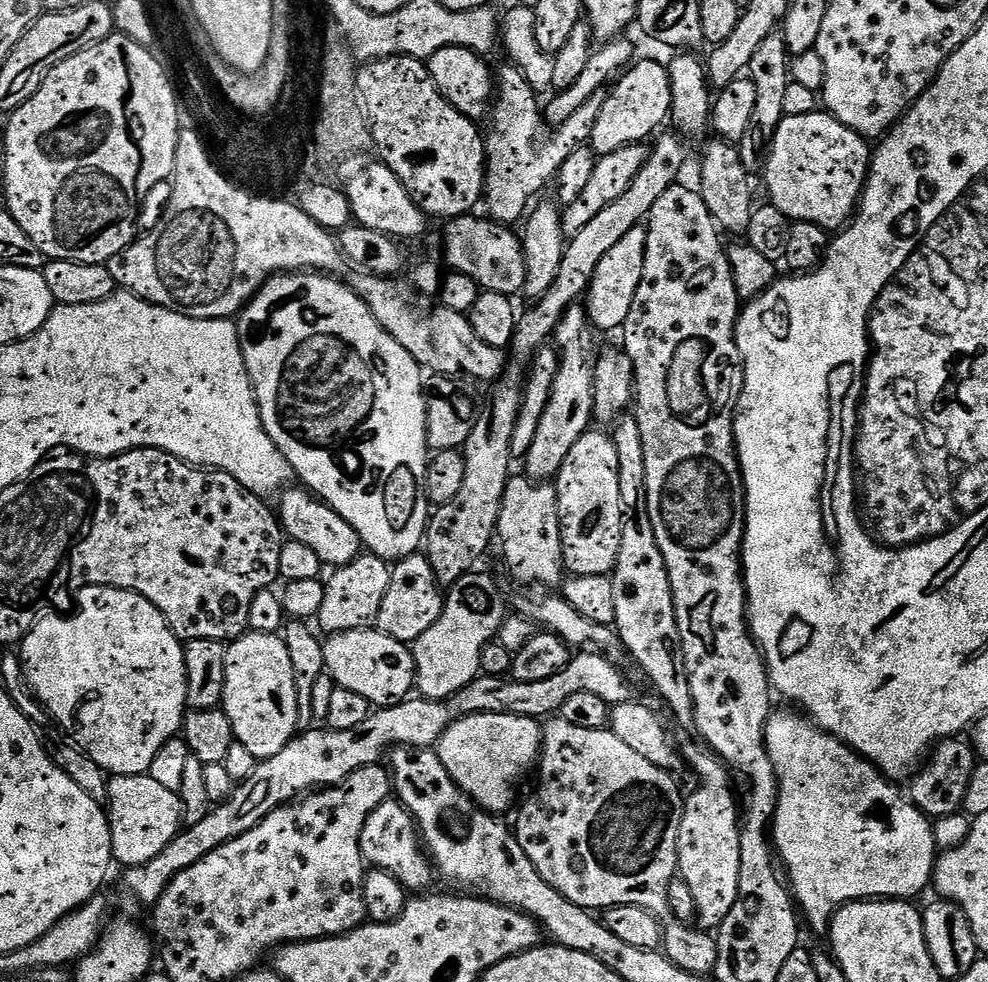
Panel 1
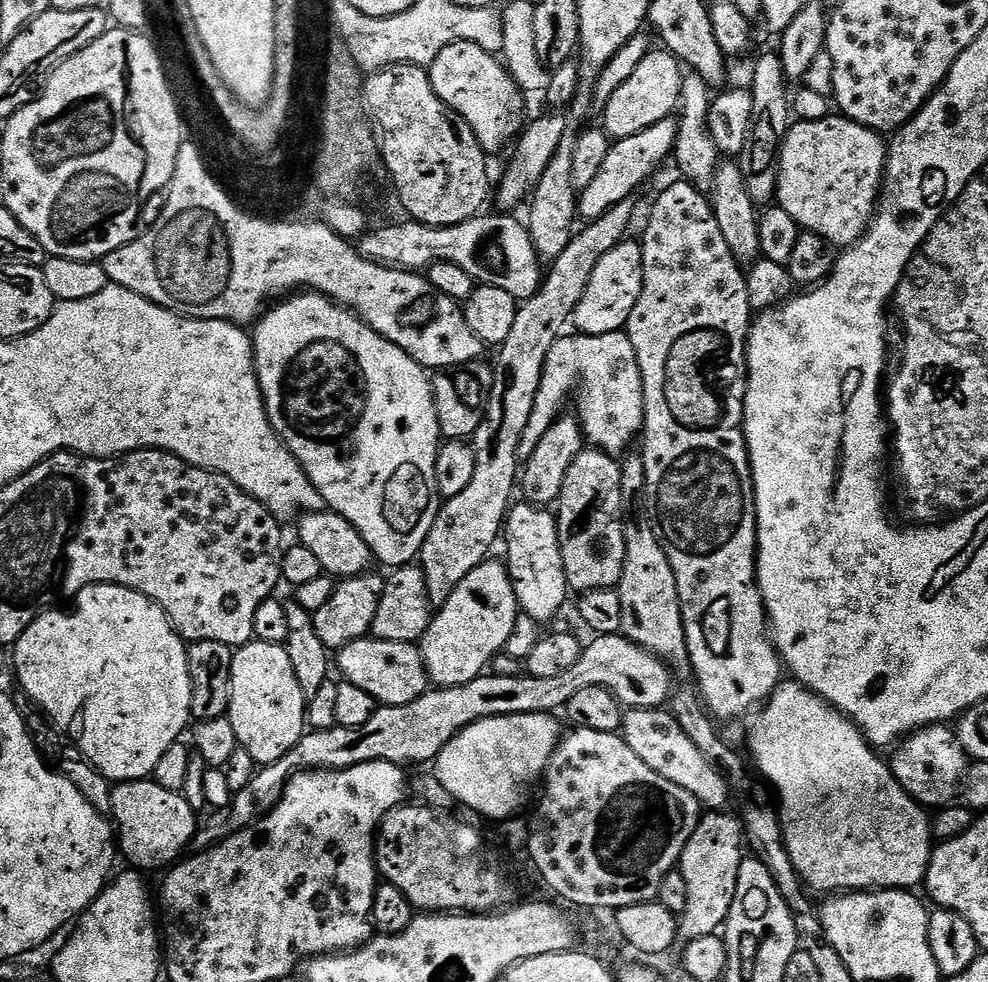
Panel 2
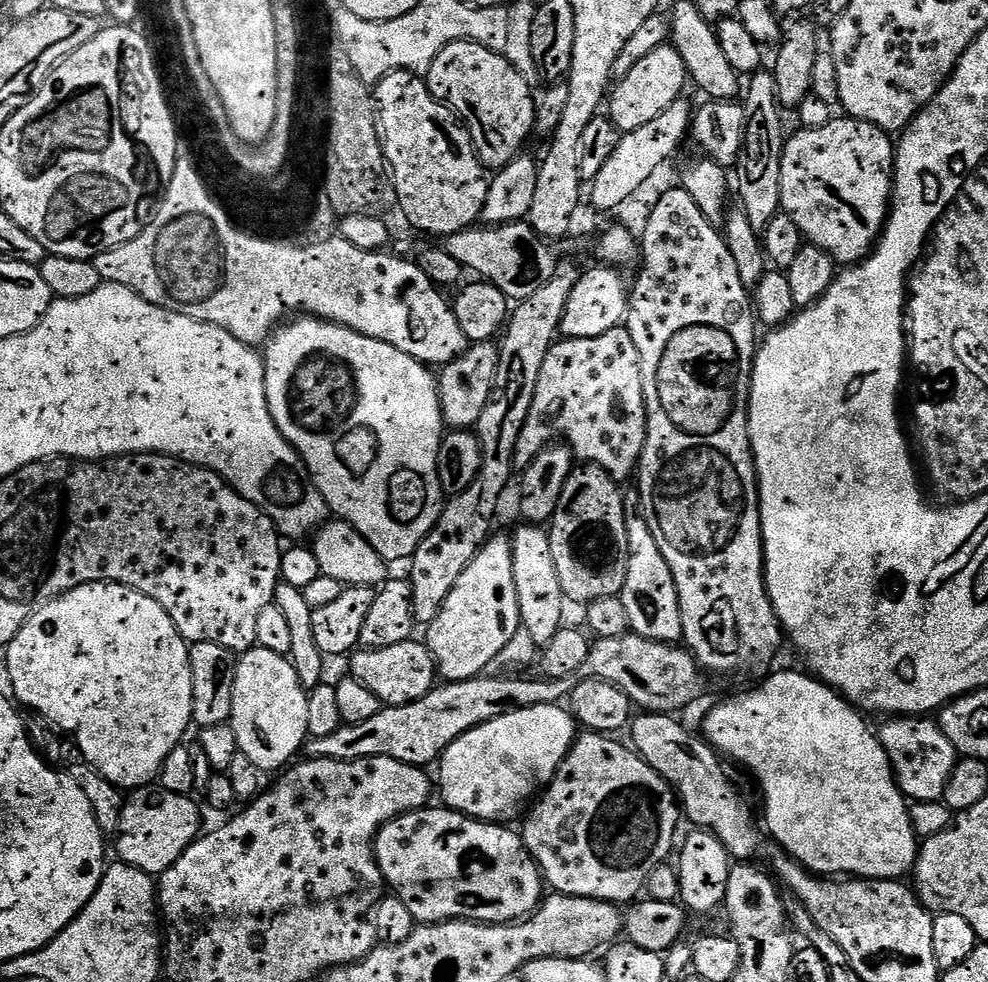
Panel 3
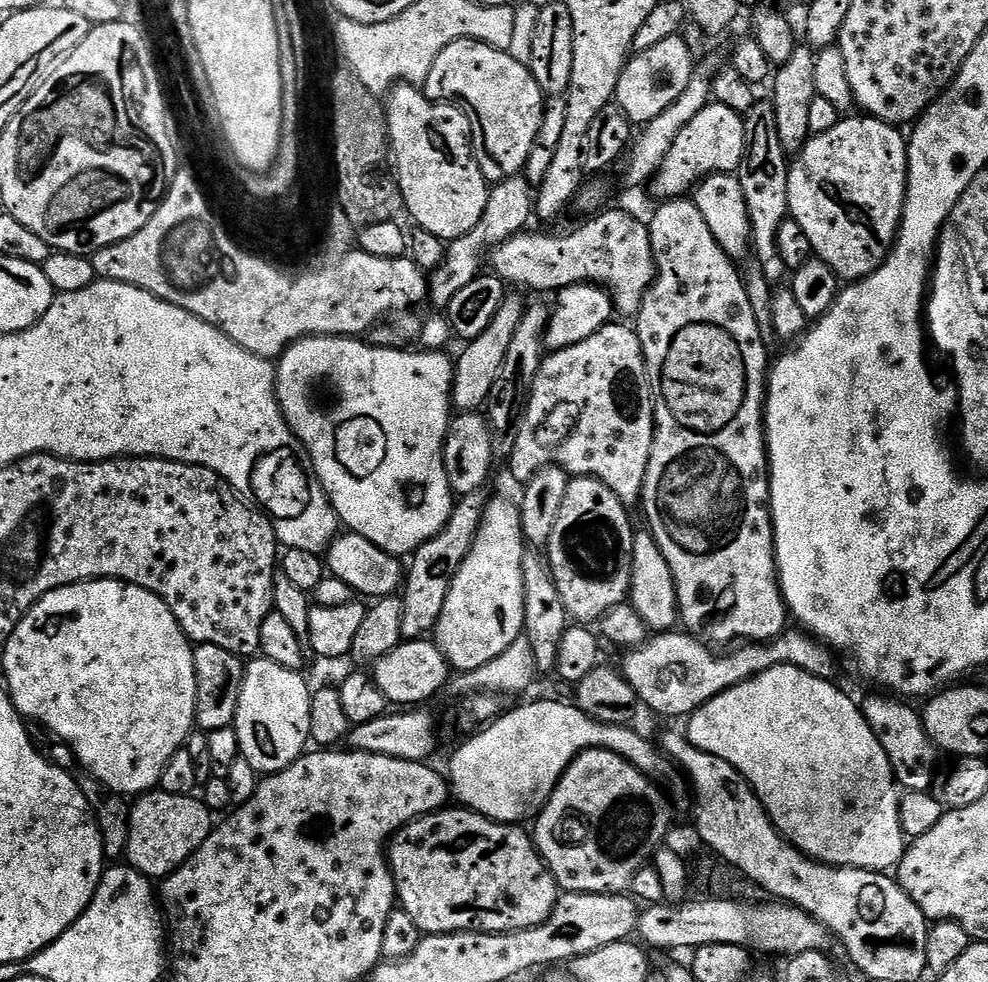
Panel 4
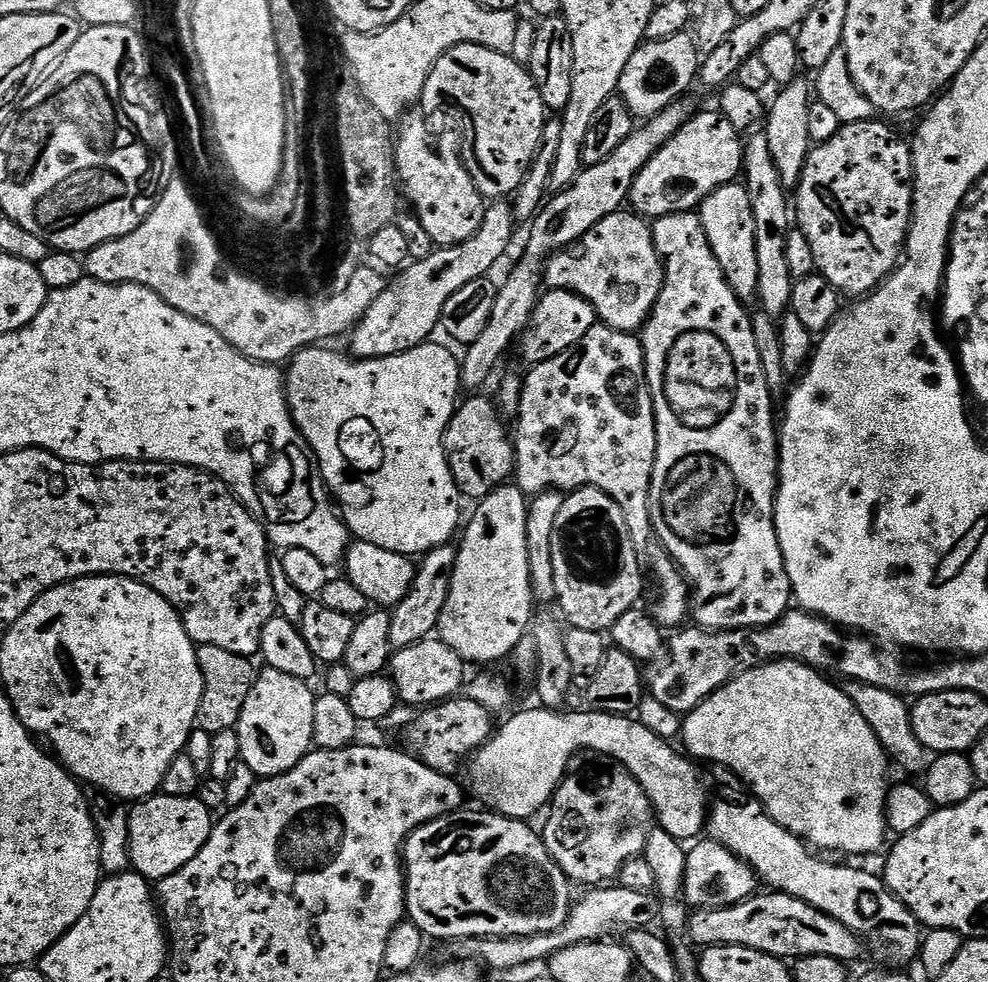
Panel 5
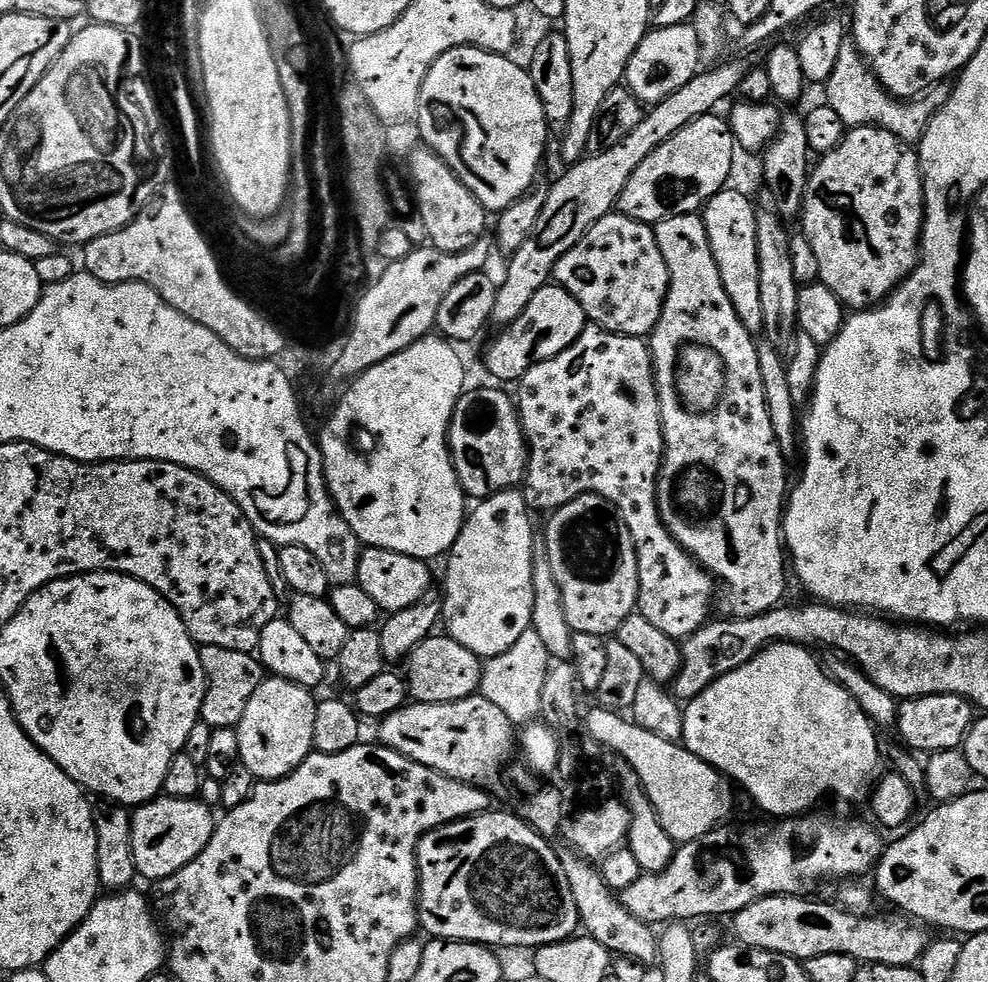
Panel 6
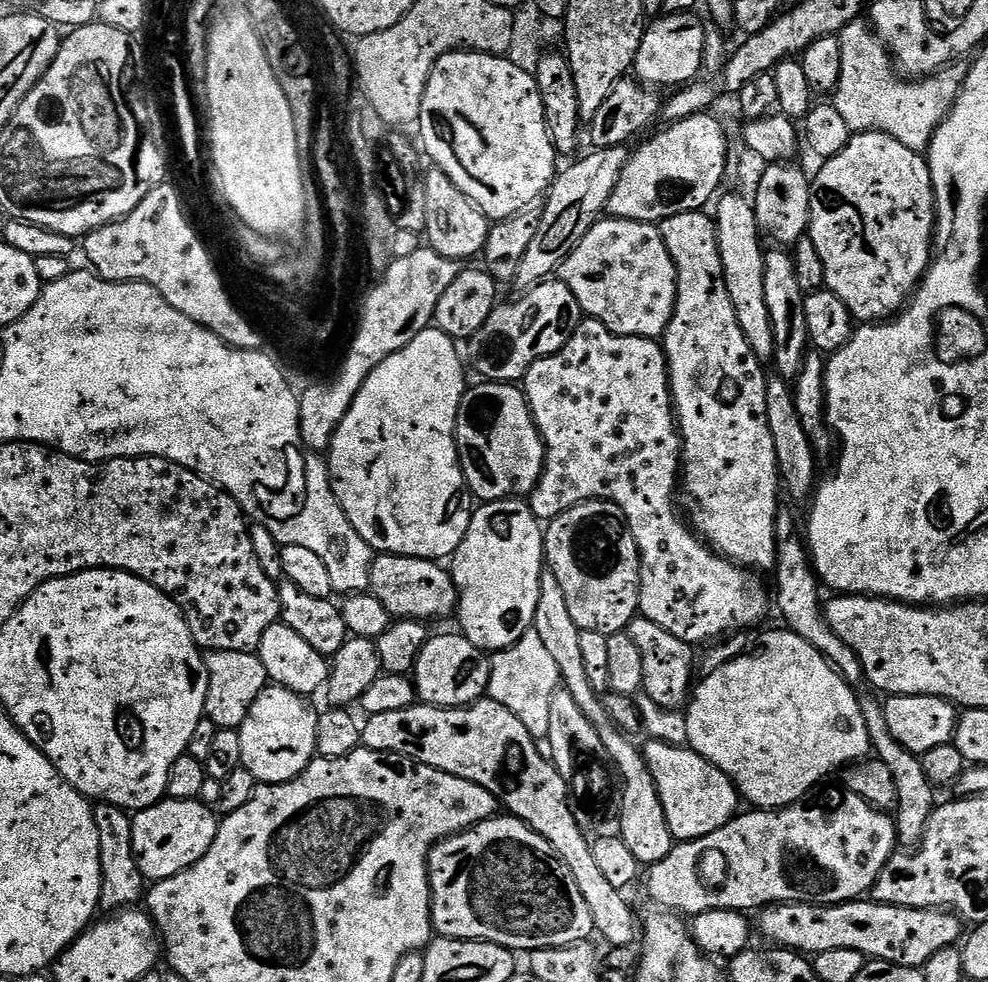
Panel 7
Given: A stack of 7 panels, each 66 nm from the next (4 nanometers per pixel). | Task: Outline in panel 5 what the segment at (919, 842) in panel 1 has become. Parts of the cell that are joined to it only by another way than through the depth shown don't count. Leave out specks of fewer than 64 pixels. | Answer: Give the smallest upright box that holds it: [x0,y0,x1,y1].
[682,660,890,856]

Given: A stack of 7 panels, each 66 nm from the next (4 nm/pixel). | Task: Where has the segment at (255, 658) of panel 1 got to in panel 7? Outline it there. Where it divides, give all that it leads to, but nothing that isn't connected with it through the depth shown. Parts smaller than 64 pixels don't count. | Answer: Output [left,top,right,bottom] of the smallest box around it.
[239,686,317,784]

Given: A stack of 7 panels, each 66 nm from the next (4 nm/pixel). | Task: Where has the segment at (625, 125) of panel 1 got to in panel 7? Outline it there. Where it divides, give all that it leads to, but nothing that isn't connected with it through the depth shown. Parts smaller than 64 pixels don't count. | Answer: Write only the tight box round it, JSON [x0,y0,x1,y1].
[634,12,706,86]

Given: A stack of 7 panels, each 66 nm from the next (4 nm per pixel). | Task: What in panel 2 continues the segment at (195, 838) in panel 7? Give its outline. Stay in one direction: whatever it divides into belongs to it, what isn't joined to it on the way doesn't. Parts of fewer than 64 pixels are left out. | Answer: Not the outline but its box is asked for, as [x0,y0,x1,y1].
[111,778,198,870]

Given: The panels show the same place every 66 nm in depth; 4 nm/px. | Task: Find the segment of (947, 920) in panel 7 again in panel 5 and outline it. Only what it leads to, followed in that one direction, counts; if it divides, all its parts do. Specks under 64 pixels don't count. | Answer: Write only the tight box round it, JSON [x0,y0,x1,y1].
[686,890,865,962]

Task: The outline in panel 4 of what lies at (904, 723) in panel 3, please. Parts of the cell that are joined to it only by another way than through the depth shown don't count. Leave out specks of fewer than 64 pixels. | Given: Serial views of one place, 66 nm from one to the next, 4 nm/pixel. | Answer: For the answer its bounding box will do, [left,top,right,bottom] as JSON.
[862,694,938,792]

